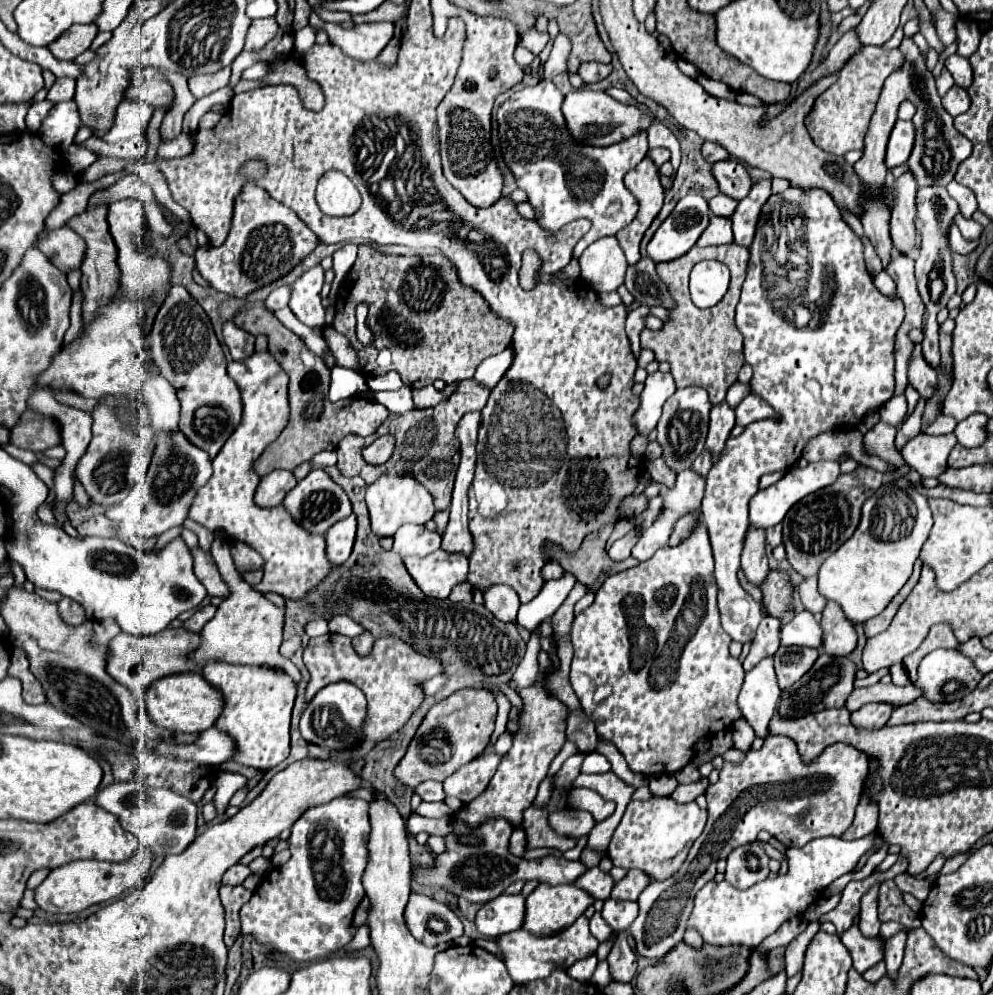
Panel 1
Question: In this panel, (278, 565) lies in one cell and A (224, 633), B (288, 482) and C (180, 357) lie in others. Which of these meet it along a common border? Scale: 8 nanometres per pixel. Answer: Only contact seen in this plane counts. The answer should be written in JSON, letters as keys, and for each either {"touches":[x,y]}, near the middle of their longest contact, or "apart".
{"A":{"touches":[223,533]},"B":{"touches":[257,503]},"C":{"touches":[240,414]}}

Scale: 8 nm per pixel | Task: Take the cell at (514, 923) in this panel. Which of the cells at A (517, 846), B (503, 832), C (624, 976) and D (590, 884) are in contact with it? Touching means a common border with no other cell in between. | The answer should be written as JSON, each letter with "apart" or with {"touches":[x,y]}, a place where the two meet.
{"A":"apart","B":{"touches":[494,898]},"C":"apart","D":"apart"}

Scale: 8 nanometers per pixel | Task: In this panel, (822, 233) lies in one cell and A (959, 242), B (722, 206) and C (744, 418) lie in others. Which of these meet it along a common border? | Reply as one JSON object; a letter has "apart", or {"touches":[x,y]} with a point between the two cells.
{"A":"apart","B":"apart","C":{"touches":[767,402]}}

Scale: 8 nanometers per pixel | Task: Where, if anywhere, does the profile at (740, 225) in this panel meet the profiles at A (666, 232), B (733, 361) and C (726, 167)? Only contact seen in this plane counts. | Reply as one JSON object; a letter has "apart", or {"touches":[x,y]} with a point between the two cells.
{"A":"apart","B":{"touches":[740,245]},"C":{"touches":[747,193]}}

